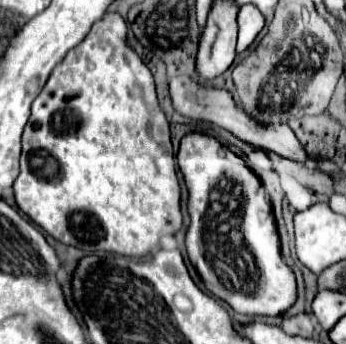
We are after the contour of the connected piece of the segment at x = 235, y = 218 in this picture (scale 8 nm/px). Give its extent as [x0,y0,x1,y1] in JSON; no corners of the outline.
[177,132,297,318]

